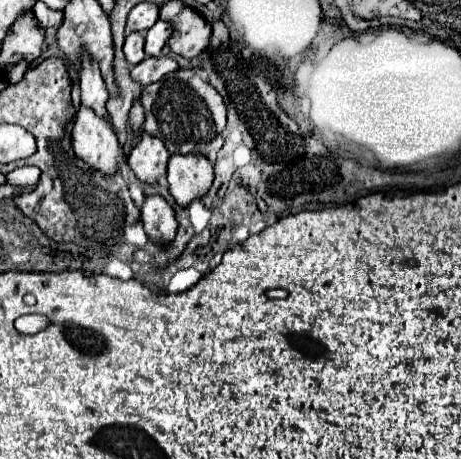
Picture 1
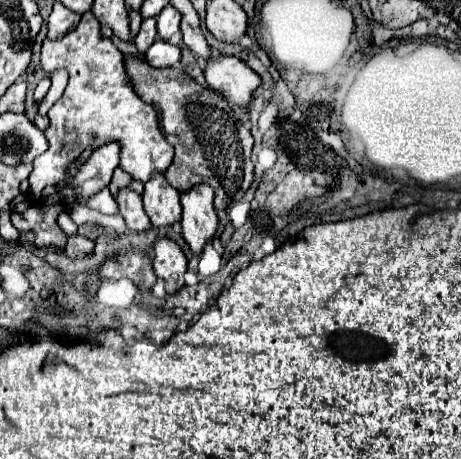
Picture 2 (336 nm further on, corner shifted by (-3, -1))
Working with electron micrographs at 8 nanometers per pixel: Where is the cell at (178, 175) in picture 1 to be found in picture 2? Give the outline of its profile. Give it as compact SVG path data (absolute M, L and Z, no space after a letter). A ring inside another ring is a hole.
M196 184L180 194L182 200L182 236L192 252L202 252L202 246L216 234L218 216L214 210L214 192L208 184Z

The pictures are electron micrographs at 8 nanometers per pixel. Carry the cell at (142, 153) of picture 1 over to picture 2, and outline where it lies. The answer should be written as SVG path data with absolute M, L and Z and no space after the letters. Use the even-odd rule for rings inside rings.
M154 172L150 180L144 184L142 192L144 210L154 226L170 226L180 220L180 192L168 184L164 172Z

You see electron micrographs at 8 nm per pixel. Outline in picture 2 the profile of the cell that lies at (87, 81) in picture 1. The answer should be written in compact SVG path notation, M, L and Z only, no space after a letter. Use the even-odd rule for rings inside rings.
M102 144L80 166L80 172L72 180L76 196L92 196L110 184L112 172L120 162L120 144Z

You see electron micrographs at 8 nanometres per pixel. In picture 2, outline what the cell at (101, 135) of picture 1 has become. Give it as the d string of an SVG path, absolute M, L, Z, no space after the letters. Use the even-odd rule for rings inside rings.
M122 188L116 196L114 196L116 204L118 204L118 212L124 216L126 226L130 230L142 232L146 228L150 228L150 218L146 216L144 208L142 208L142 198L138 192L130 190L130 188Z

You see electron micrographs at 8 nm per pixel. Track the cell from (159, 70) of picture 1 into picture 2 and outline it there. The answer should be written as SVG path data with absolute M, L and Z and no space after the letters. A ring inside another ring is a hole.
M156 40L146 52L146 60L154 68L174 66L178 62L178 58L180 58L178 56L178 46L170 44L170 42L164 42L164 40Z

